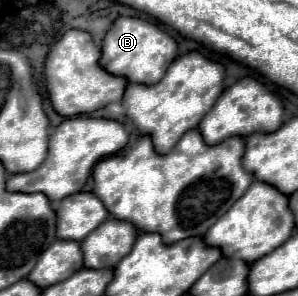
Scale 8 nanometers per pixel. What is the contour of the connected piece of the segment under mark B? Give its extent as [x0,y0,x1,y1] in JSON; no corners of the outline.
[100,16,178,84]

